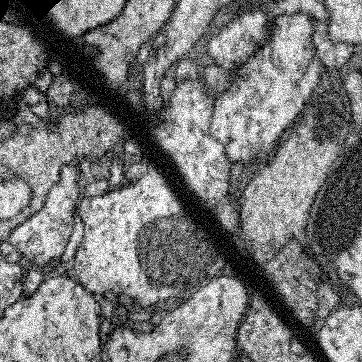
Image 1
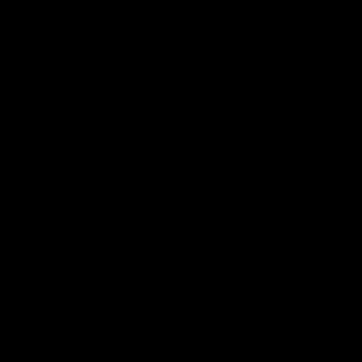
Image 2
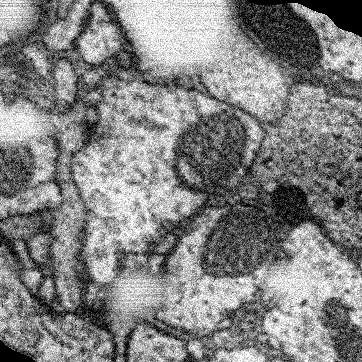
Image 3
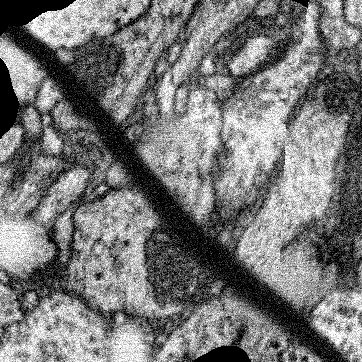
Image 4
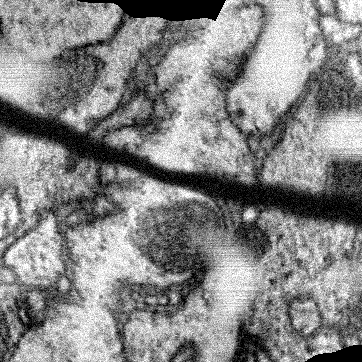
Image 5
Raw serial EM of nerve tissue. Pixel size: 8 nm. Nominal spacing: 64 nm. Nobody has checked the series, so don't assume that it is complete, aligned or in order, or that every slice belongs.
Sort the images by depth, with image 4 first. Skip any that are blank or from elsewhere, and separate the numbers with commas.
4, 1, 5, 3

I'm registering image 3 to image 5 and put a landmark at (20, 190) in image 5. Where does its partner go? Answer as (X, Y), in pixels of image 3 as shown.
(91, 322)

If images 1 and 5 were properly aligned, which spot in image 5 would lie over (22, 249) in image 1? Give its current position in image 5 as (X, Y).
(16, 270)

